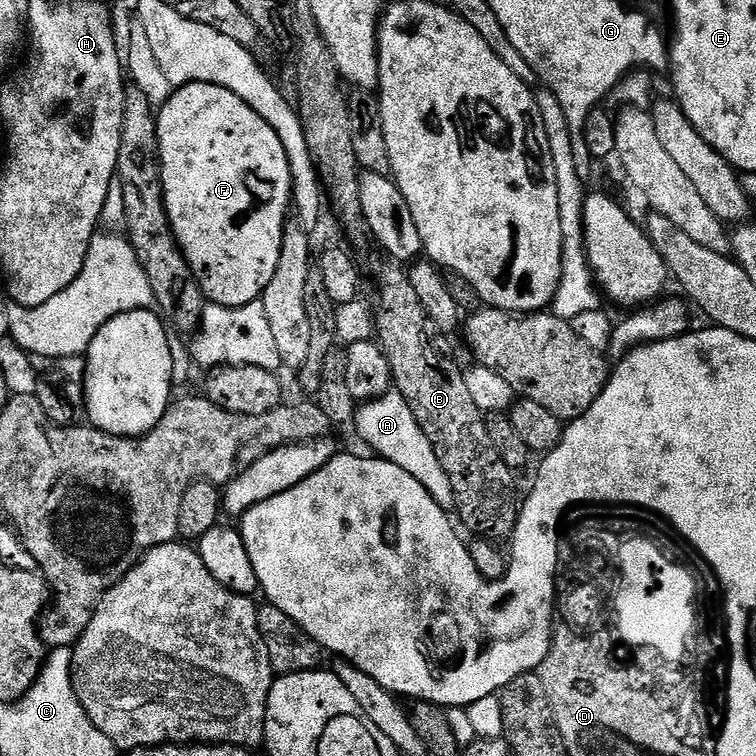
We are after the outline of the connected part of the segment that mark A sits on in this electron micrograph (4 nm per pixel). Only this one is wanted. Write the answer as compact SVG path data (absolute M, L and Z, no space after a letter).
M395 390L379 396L376 400L361 403L356 410L354 429L373 448L375 455L381 460L389 460L395 466L406 470L417 482L422 482L426 490L445 510L455 509L454 490L450 486L450 478L446 478L446 470L442 470L442 462L434 454L434 446L422 434L422 426L414 418L414 410L402 398L402 394Z

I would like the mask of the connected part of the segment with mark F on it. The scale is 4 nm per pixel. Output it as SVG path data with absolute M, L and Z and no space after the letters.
M212 84L177 87L158 109L156 125L164 205L176 243L205 297L227 308L261 299L274 270L278 270L284 226L289 223L293 203L290 162L281 139L237 94Z

